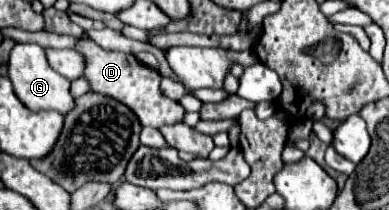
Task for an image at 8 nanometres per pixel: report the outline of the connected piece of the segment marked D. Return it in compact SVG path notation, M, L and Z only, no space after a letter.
M80 42L76 46L78 52L82 52L86 56L86 70L84 76L90 80L90 86L94 92L98 94L106 94L112 96L120 102L124 102L130 110L134 110L134 114L138 116L138 120L142 122L142 126L150 126L150 128L162 128L166 124L176 124L184 120L184 106L172 98L166 98L160 90L160 74L152 68L142 66L132 54L124 54L124 52L110 52L100 48L94 42Z

